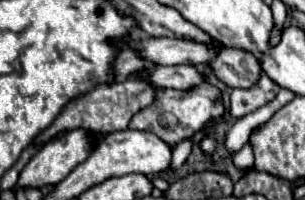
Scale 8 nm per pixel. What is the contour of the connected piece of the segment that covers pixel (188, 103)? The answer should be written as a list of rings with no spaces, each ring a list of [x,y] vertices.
[[[203,82],[201,86],[197,86],[193,90],[187,90],[187,92],[173,90],[173,88],[163,90],[157,96],[157,100],[153,102],[153,106],[149,106],[145,110],[139,110],[131,118],[129,128],[133,128],[133,130],[149,130],[149,132],[157,134],[161,140],[169,142],[169,146],[175,146],[183,138],[189,138],[195,132],[199,132],[205,126],[209,126],[211,120],[221,118],[221,114],[223,114],[221,92],[215,86],[211,86],[209,82]]]

